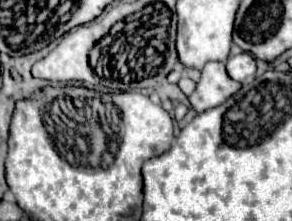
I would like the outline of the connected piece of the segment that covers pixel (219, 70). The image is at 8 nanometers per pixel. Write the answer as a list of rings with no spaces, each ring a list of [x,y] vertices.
[[[218,61],[206,63],[206,67],[202,69],[202,79],[196,85],[196,91],[188,97],[190,105],[196,109],[196,113],[218,107],[232,93],[238,91],[238,89],[234,89],[234,85],[236,83],[228,77],[224,63],[218,63]]]

